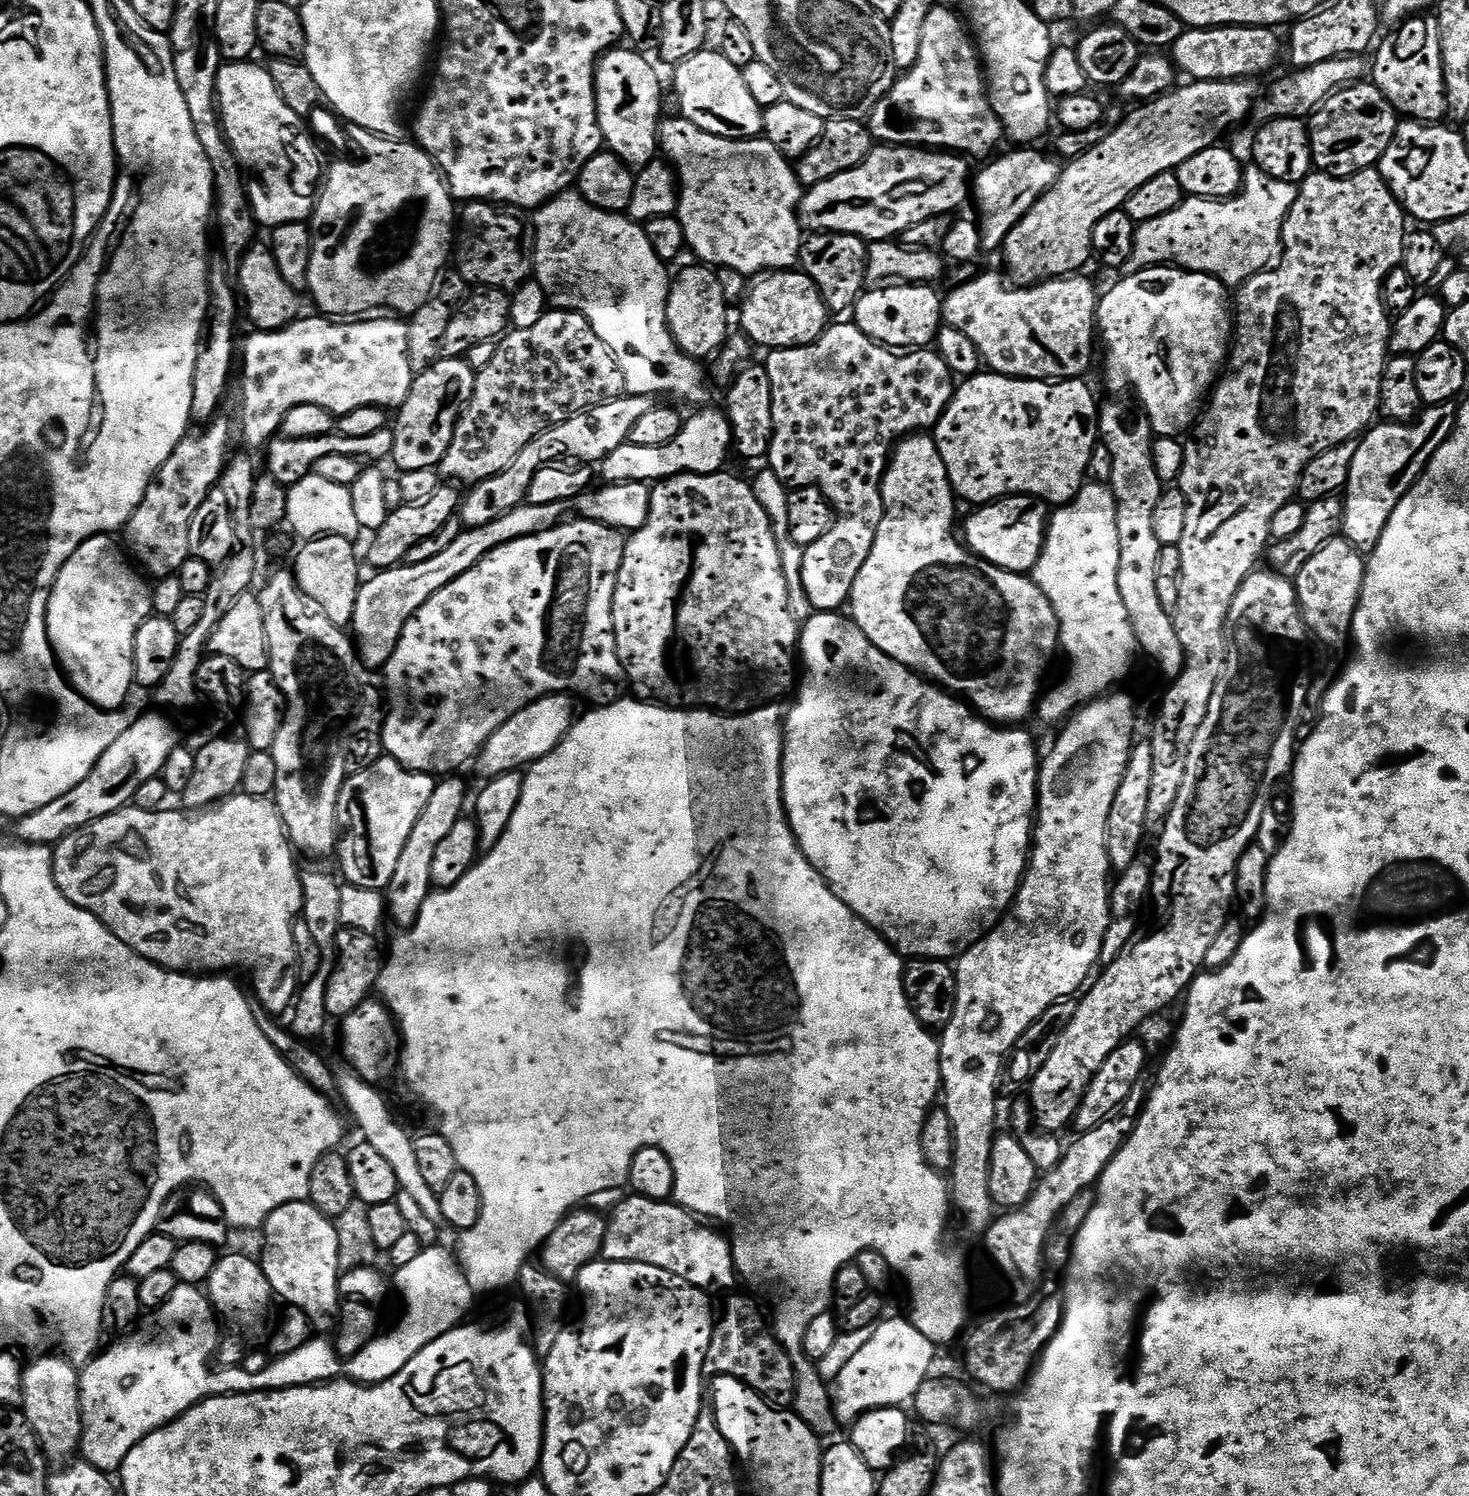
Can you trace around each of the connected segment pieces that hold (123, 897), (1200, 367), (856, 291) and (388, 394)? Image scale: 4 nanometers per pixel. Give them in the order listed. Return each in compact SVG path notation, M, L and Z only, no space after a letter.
M233 794L207 810L168 811L135 806L119 808L116 812L106 814L81 828L74 829L73 832L67 832L56 843L52 853L54 878L62 894L66 894L70 902L82 906L87 912L93 912L117 938L126 942L126 946L130 946L138 954L142 954L148 960L153 960L156 964L161 964L164 968L187 970L192 974L220 974L225 970L232 970L228 968L245 968L248 972L257 972L260 975L260 1004L264 1007L261 1009L268 1014L287 1013L302 984L292 924L302 912L303 888L300 885L298 856L294 851L292 841L288 838L288 831L284 828L275 799L267 796Z
M1158 264L1151 268L1141 268L1128 275L1132 276L1118 281L1105 296L1103 293L1102 303L1096 310L1098 332L1102 337L1102 344L1108 347L1108 357L1104 360L1104 368L1108 371L1109 382L1120 391L1117 393L1124 394L1128 387L1132 387L1136 391L1137 398L1135 397L1135 399L1138 401L1142 411L1148 416L1148 421L1152 423L1152 431L1157 437L1179 437L1181 435L1180 432L1185 431L1184 433L1187 433L1195 425L1198 413L1201 411L1206 397L1217 383L1218 377L1221 375L1222 369L1225 367L1230 355L1230 341L1234 336L1234 308L1230 303L1230 288L1220 277L1213 275L1213 273L1190 272L1187 268L1178 268L1166 264Z
M817 232L805 239L801 250L799 267L819 286L829 309L833 313L844 312L853 307L866 288L866 265L868 244L861 236L849 232Z
M305 315L273 332L253 331L253 336L245 344L243 341L242 355L238 360L240 416L244 419L244 440L252 448L267 445L281 431L285 414L294 406L322 406L337 418L359 408L379 406L392 410L403 404L412 388L414 373L408 357L409 325L405 321L362 318L339 322L315 315Z

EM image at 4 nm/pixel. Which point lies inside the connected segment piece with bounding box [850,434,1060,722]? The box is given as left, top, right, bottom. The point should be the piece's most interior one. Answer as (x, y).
(991, 625)

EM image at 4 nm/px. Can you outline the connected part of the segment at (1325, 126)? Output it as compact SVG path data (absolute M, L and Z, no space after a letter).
M1357 82L1332 93L1310 117L1312 155L1321 172L1351 174L1377 167L1396 133L1398 113L1371 82Z

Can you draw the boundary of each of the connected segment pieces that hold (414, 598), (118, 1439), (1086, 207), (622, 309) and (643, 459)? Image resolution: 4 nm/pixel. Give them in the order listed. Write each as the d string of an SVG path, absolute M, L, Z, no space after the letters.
M563 503L519 504L482 526L461 531L460 535L454 538L454 542L450 542L450 546L442 550L442 554L434 554L434 558L429 558L426 562L404 562L395 568L377 571L377 576L372 576L369 580L367 577L358 590L358 602L354 602L354 618L350 625L354 648L362 664L364 660L368 668L383 669L394 654L394 646L398 646L398 638L408 619L434 594L438 594L442 586L454 582L454 578L473 568L483 556L490 554L490 550L511 540L517 540L519 536L543 532L553 524L561 523L565 519L564 508Z
M181 1283L177 1286L174 1294L170 1294L168 1300L149 1316L152 1316L148 1320L149 1326L156 1329L149 1334L148 1340L124 1340L117 1348L108 1348L104 1353L101 1351L95 1358L89 1359L85 1363L89 1364L80 1372L80 1413L84 1423L83 1459L109 1474L119 1469L126 1454L130 1454L130 1450L134 1450L134 1446L138 1446L142 1438L163 1428L172 1420L177 1420L182 1413L199 1404L207 1396L219 1396L237 1389L250 1392L273 1388L301 1388L303 1384L320 1384L341 1375L342 1360L333 1341L331 1344L330 1341L319 1338L307 1340L290 1354L275 1357L269 1368L264 1368L253 1376L248 1372L212 1372L208 1359L216 1352L218 1316L209 1303L208 1296L199 1287L190 1284Z
M1245 78L1242 80L1197 80L1188 82L1185 88L1181 86L1173 87L1171 90L1164 93L1162 96L1156 97L1154 100L1141 103L1133 112L1129 111L1125 115L1121 124L1117 124L1115 128L1109 131L1108 137L1102 142L1098 142L1096 146L1090 150L1083 152L1076 160L1067 161L1063 165L1059 180L1053 188L1042 194L1042 198L1038 198L1038 202L1034 202L1034 206L1018 221L1014 226L1014 230L1010 230L1010 234L1004 239L1002 245L1002 253L1004 252L1004 260L1008 263L1007 271L1009 273L1017 272L1021 276L1021 281L1024 282L1039 282L1049 278L1058 276L1066 276L1076 274L1081 271L1080 268L1088 259L1093 259L1094 253L1092 250L1092 235L1094 234L1094 226L1098 226L1098 222L1102 222L1102 218L1106 218L1106 214L1118 212L1123 209L1124 203L1130 198L1130 194L1134 194L1134 190L1138 190L1138 186L1142 186L1145 182L1150 182L1150 178L1154 178L1163 172L1175 172L1177 168L1182 166L1182 162L1186 162L1186 158L1194 158L1194 154L1199 154L1201 150L1217 147L1221 143L1220 136L1224 136L1231 130L1235 124L1240 124L1248 116L1248 111L1252 108L1252 103L1256 100L1256 88L1251 79Z
M575 191L561 192L559 196L540 205L534 212L536 250L534 276L544 291L552 294L559 284L568 288L580 288L580 292L592 304L601 304L608 320L599 321L598 331L602 342L610 346L622 370L625 389L632 394L657 394L669 392L680 400L704 406L709 403L708 388L704 385L704 372L696 368L697 361L681 351L668 325L668 289L670 272L661 260L637 221L616 210L598 208L588 203Z
M713 406L703 409L701 416L688 416L684 422L684 428L668 444L660 446L640 446L638 444L624 443L614 450L610 457L612 464L613 481L638 480L656 476L655 478L664 478L669 474L674 474L679 470L699 470L706 472L719 472L725 467L724 459L728 452L733 451L734 441L732 439L732 426L728 421L727 411L720 412Z

